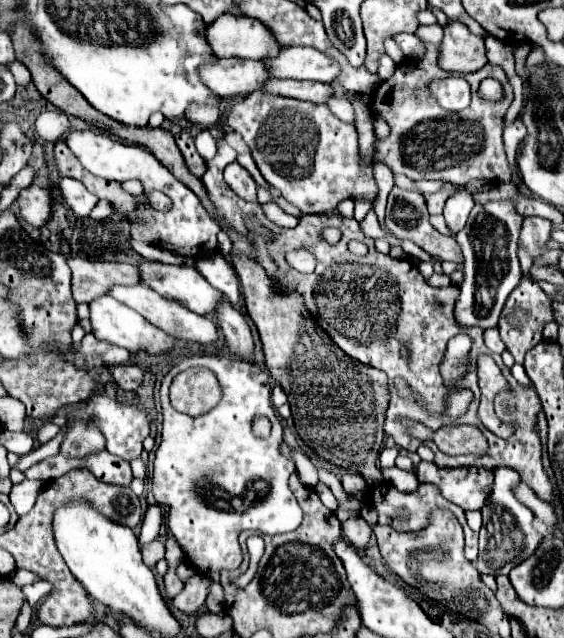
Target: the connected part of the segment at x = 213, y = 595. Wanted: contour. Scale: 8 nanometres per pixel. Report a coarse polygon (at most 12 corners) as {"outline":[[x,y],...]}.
{"outline":[[212,583],[206,609],[210,613],[222,611],[220,583]]}

